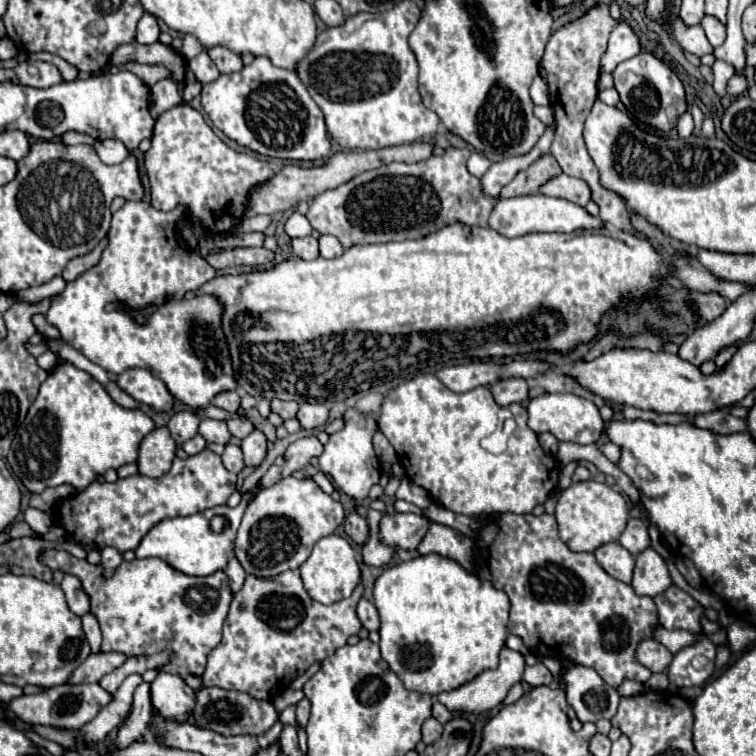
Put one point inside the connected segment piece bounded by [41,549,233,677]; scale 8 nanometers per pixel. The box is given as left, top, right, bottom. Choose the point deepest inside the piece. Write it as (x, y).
(147, 606)

